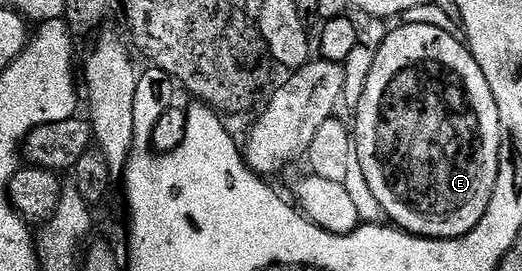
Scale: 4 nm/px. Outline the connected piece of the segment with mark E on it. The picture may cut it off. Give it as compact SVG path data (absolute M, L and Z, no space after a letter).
M433 25L394 26L389 36L383 41L383 49L379 49L375 57L371 77L367 77L367 89L363 89L363 101L359 101L355 126L357 126L357 131L355 127L355 150L359 153L359 165L363 165L363 177L367 177L367 185L371 185L371 193L375 193L375 201L379 201L386 216L400 230L426 239L457 239L460 235L466 235L468 231L475 229L475 225L479 225L479 221L487 213L487 205L493 196L495 181L499 173L501 122L499 121L499 105L495 105L491 85L487 85L487 77L483 77L483 69L479 69L475 57L464 42L455 41L450 34Z

